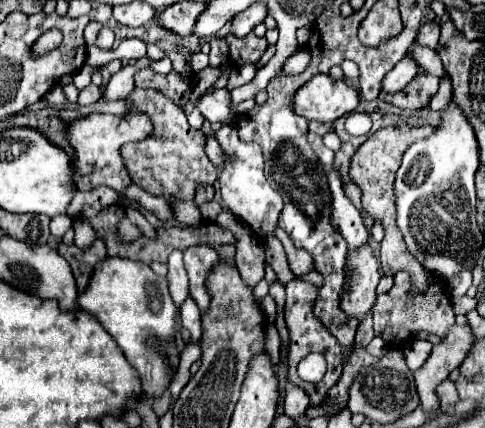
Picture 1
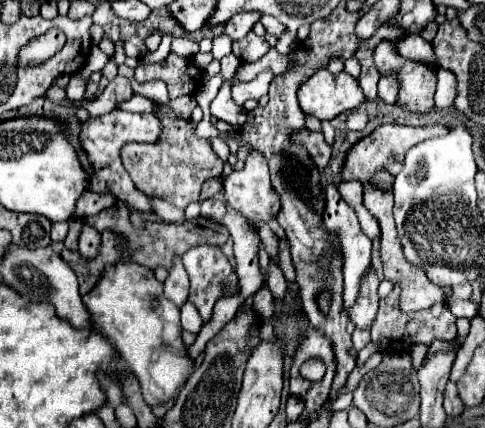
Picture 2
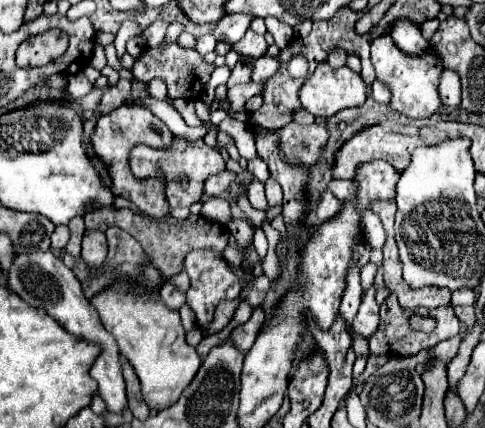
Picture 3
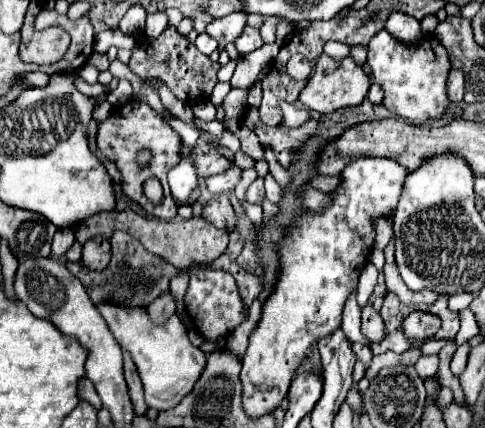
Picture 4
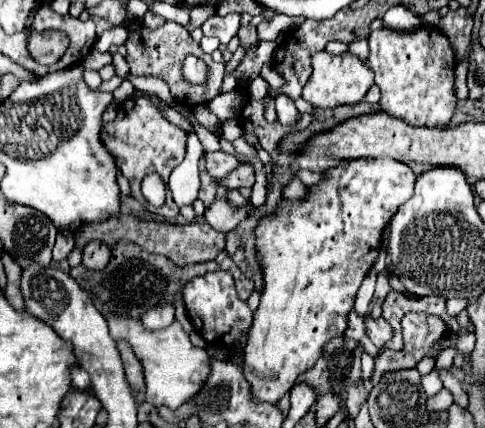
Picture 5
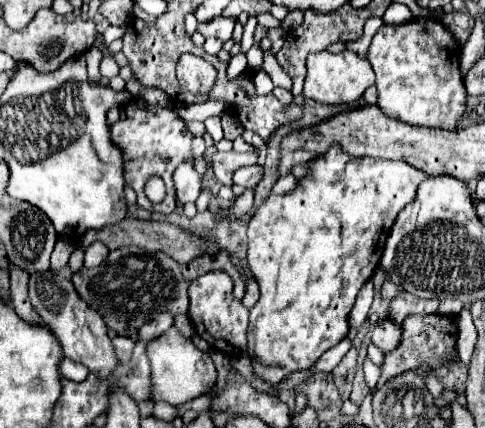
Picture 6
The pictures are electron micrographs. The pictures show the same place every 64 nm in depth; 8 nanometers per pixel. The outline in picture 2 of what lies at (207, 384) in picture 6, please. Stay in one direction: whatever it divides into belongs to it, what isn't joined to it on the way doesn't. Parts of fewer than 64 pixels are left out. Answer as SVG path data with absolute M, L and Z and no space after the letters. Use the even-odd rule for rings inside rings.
M116 264L106 272L104 280L96 284L96 288L82 300L90 310L94 324L104 332L104 336L108 336L112 344L116 344L118 354L128 362L128 368L138 378L146 404L160 406L168 400L174 400L194 370L194 358L188 356L188 346L182 342L180 308L164 298L162 282L154 278L154 272L140 264Z

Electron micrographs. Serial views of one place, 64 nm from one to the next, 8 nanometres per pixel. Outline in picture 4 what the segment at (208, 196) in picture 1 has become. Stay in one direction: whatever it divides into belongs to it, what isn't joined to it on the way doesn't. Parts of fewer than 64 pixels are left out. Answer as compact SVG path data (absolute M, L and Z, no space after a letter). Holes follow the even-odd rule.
M230 168L228 172L224 172L220 176L206 178L206 186L212 194L228 194L236 188L240 178L242 178L242 168Z

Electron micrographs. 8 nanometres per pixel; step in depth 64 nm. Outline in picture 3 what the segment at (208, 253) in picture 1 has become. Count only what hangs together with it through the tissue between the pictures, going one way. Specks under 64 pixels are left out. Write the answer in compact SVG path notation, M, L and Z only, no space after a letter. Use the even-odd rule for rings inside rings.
M190 252L184 260L184 270L190 276L190 290L186 292L186 304L196 314L196 324L202 332L208 330L208 326L214 320L214 310L222 300L236 300L240 296L240 282L226 266L226 260L222 254L216 252Z

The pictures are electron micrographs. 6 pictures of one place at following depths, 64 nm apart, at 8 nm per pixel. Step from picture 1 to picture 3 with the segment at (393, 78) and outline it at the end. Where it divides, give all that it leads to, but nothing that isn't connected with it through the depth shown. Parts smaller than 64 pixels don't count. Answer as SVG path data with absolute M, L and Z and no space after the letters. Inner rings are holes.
M378 80L372 82L370 96L372 96L376 102L380 102L380 104L388 104L388 88L384 88L384 84L380 84Z

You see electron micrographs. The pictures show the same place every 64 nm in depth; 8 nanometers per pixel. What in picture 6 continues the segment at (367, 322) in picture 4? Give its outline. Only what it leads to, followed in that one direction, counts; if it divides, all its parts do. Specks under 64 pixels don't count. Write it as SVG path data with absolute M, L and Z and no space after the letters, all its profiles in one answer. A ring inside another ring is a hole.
M382 320L374 332L372 332L372 342L382 350L382 352L392 352L394 348L400 346L402 342L402 326L394 324L392 320Z

